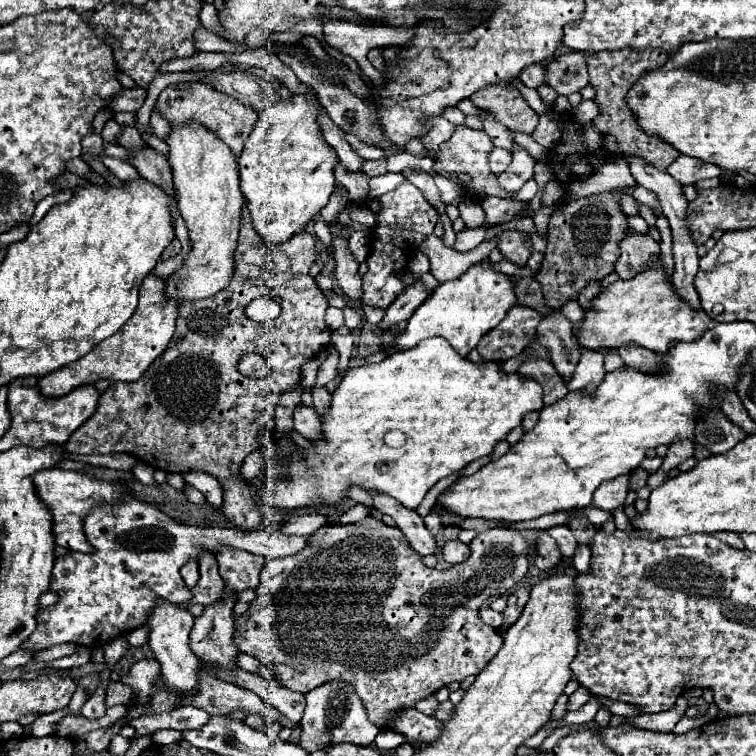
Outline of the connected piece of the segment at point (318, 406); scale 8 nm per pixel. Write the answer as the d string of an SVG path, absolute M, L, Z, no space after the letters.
M313 387L313 407L317 413L325 413L325 409L329 409L331 403L331 393L327 391L327 387Z

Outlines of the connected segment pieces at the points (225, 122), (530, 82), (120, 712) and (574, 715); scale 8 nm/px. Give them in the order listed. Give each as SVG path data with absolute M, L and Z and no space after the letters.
M185 81L185 83L175 83L175 85L165 87L161 91L161 97L157 99L155 107L157 107L157 111L161 111L165 115L165 119L171 125L197 121L197 123L205 125L207 129L213 129L229 145L229 149L235 153L235 157L241 155L243 143L249 137L253 125L257 125L257 117L259 117L251 107L245 107L239 101L235 101L233 97L217 93L209 85L197 83L197 81Z
M529 65L529 67L525 67L525 69L521 71L519 79L523 81L525 87L537 89L539 85L543 85L543 73L545 73L545 69L543 69L541 65Z
M109 707L107 709L107 713L101 717L101 721L103 721L103 727L111 727L117 719L121 719L123 715L125 715L125 707Z
M591 697L591 699L579 710L577 711L569 711L562 722L558 725L555 725L556 728L560 728L563 726L571 725L571 724L582 724L589 722L594 719L596 713L601 707L601 703L596 697Z

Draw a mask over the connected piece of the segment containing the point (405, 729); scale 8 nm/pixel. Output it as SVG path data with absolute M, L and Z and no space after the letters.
M405 709L405 713L397 713L397 721L393 721L393 731L405 735L411 743L427 743L439 735L439 721L419 713L417 709Z

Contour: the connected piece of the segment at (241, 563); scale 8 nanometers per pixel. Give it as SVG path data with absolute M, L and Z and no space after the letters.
M221 549L215 555L219 563L219 573L233 591L255 589L259 585L261 569L265 567L265 557L245 553L241 549Z

